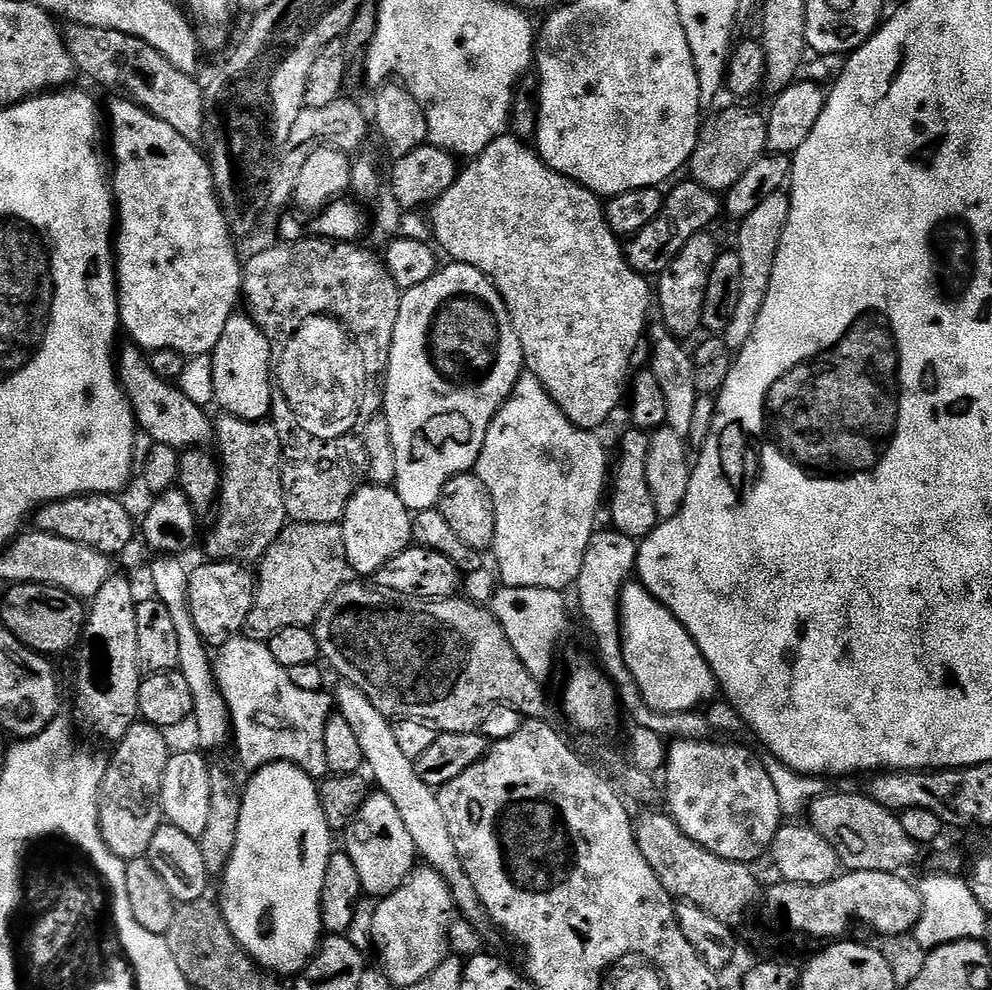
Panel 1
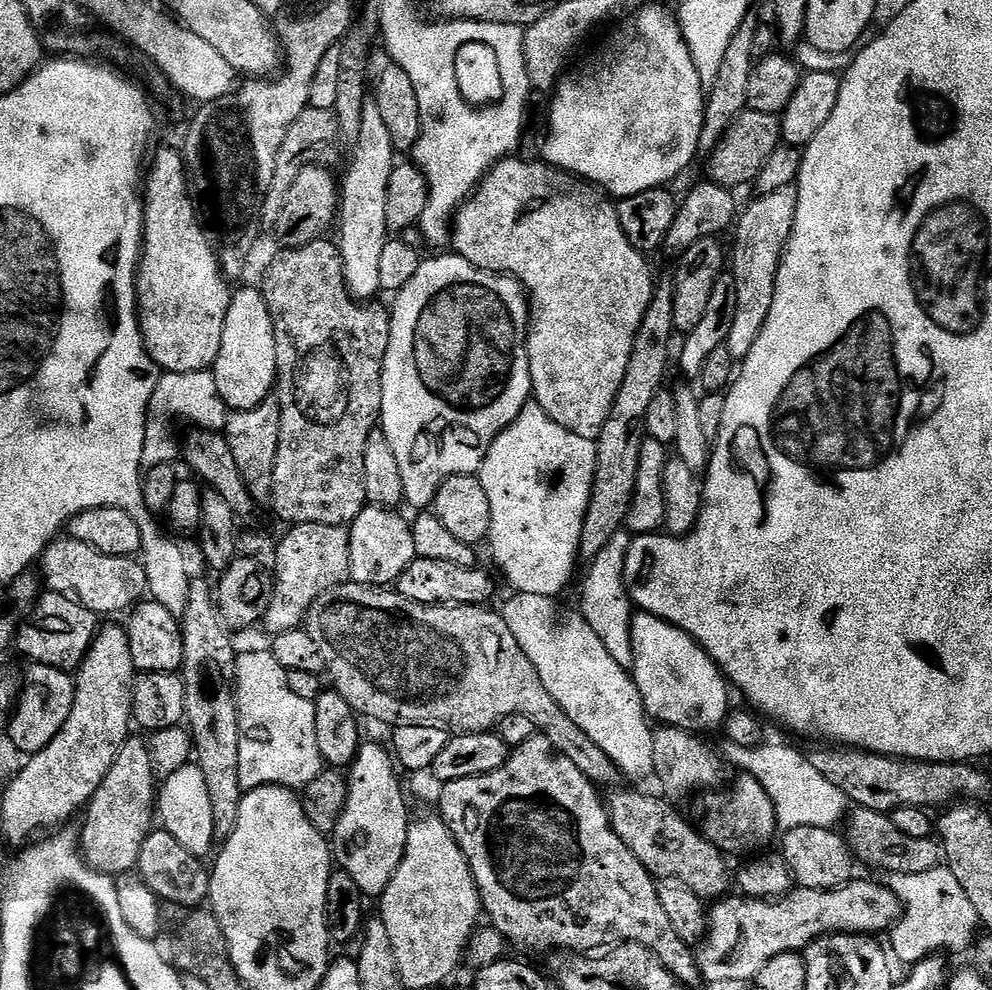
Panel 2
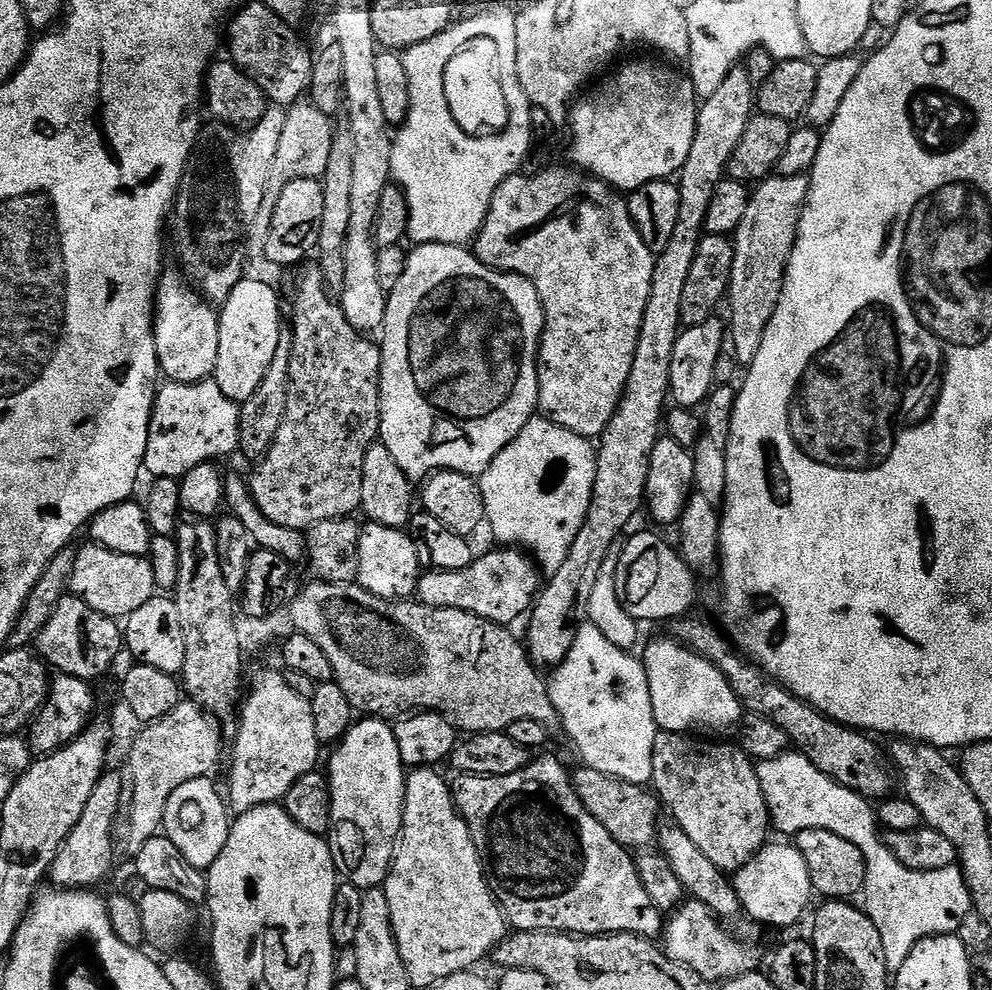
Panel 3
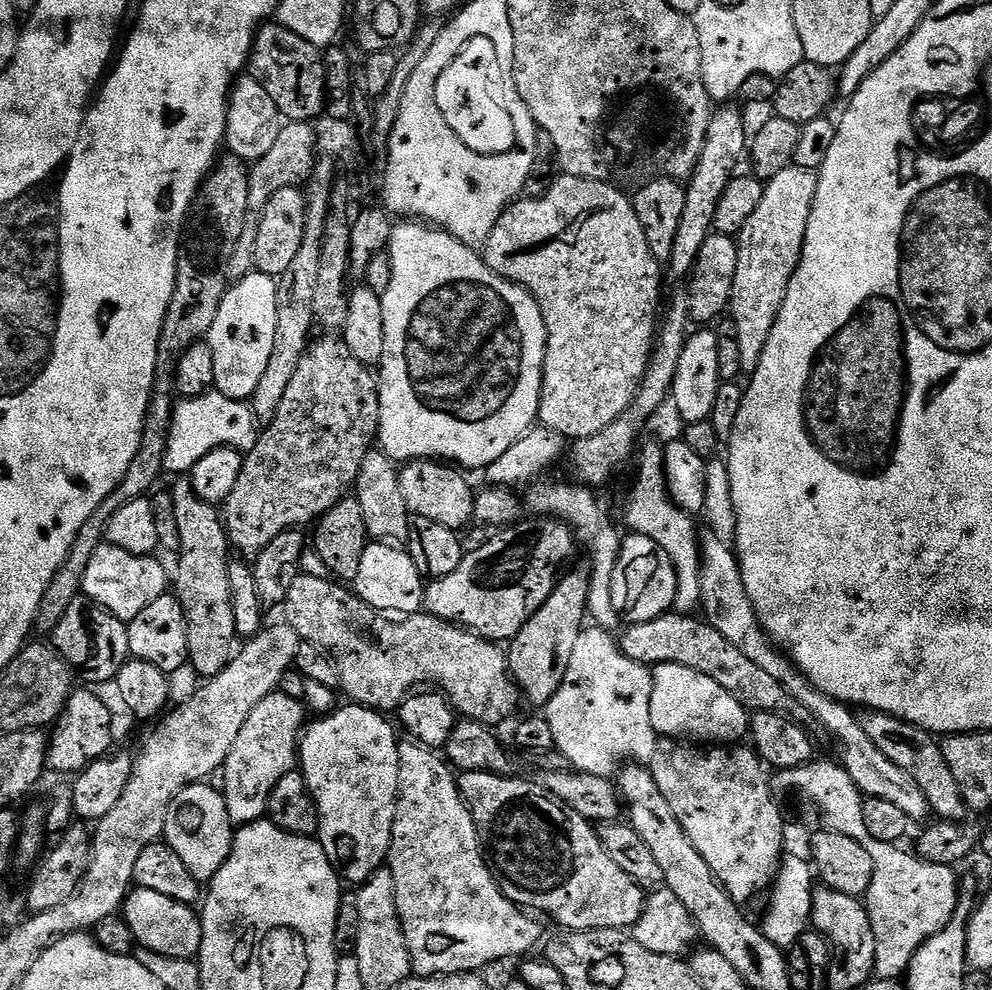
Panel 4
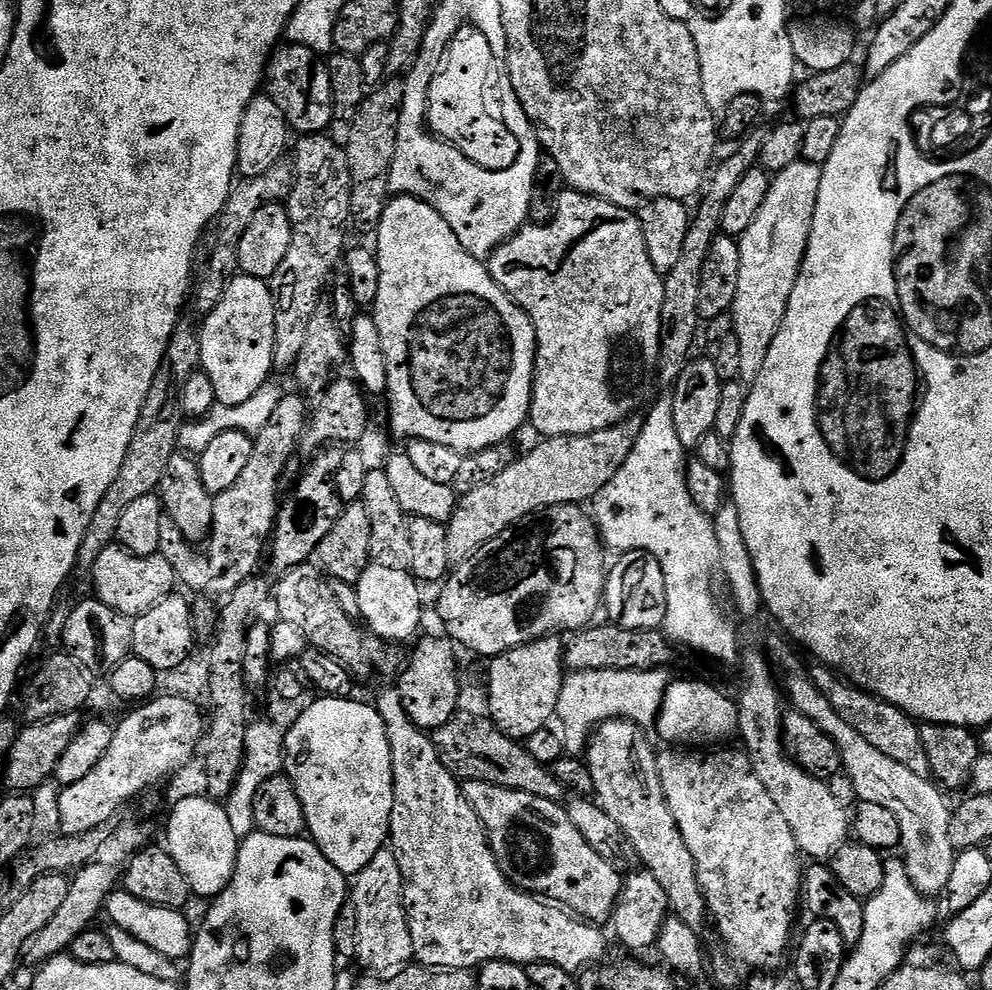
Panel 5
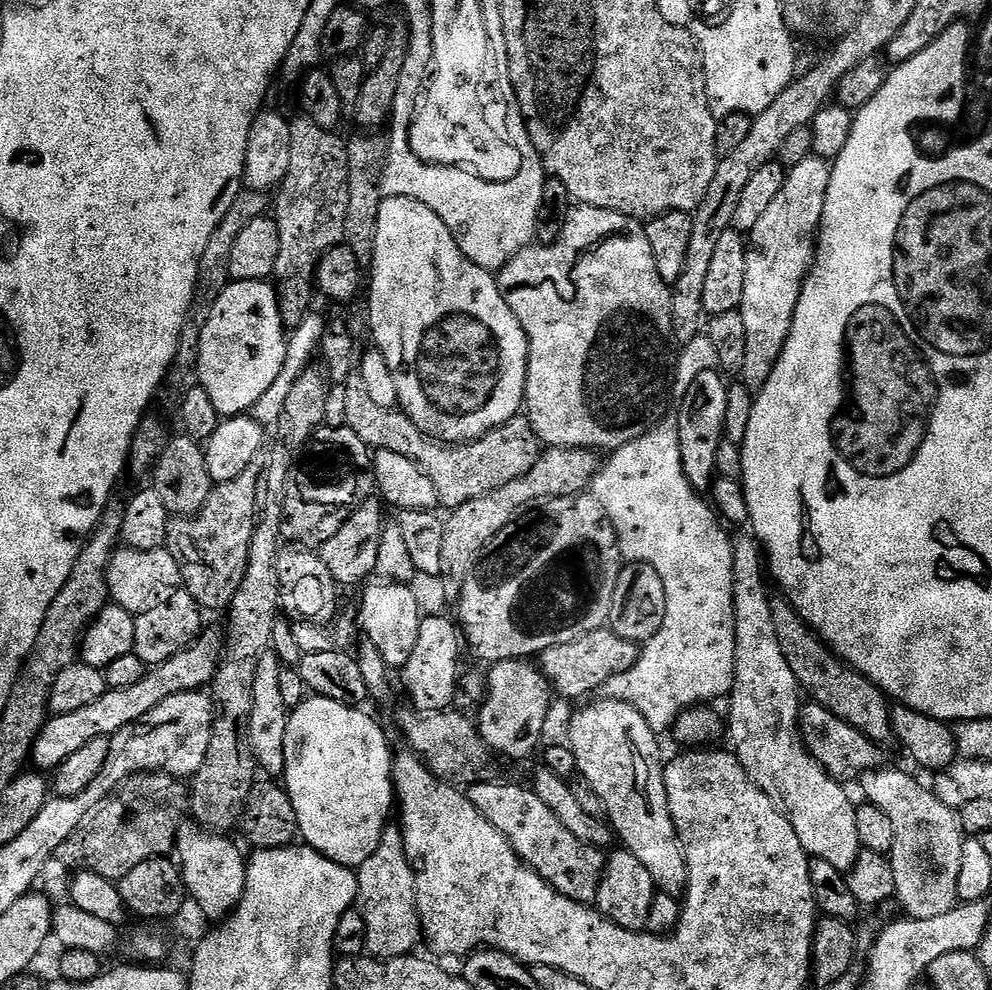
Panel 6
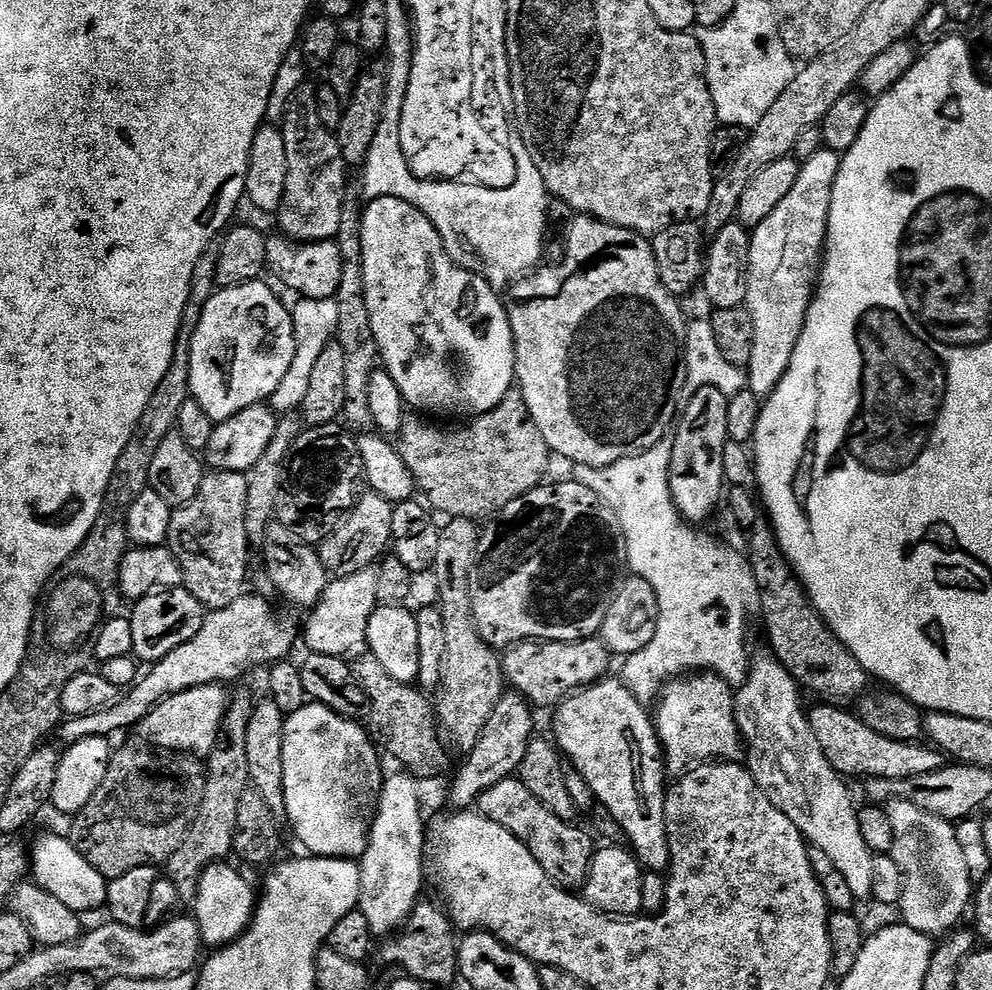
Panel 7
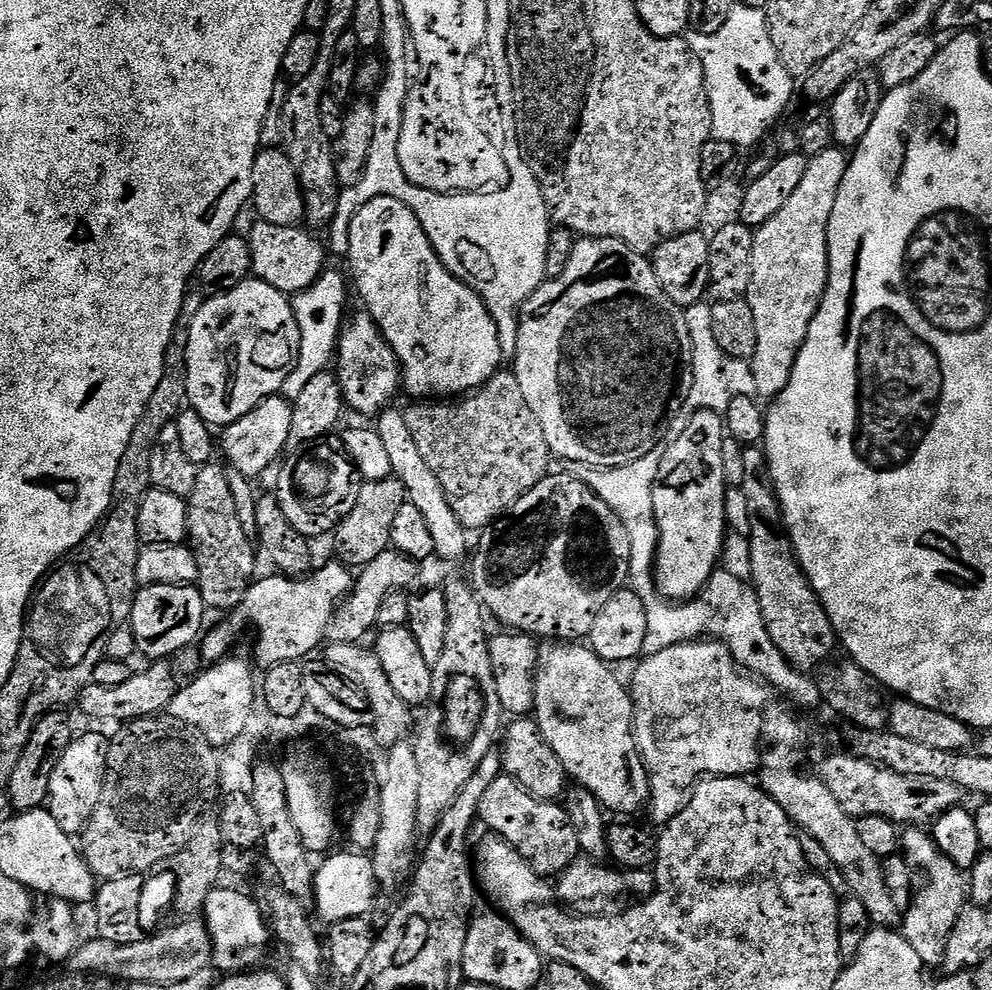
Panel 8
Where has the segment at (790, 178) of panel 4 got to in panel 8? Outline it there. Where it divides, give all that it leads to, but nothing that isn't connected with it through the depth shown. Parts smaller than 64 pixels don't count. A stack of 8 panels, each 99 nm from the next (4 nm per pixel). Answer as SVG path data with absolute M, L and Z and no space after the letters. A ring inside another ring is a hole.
M839 146L822 150L822 154L811 157L802 183L798 190L794 190L794 195L786 202L786 206L782 206L782 210L778 210L770 222L755 229L754 274L750 278L750 290L746 299L750 310L754 310L754 326L758 329L758 350L750 361L757 397L775 398L782 394L782 390L786 390L794 362L806 342L810 322L814 322L816 311L820 309L828 285L830 214L834 214L834 202L838 202L838 190L842 186L842 178L846 178L849 159L849 153Z

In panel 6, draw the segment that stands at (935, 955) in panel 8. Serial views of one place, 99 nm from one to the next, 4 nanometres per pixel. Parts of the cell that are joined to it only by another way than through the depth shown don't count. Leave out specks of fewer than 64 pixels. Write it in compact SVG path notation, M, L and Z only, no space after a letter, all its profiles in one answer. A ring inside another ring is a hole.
M881 766L865 772L858 784L864 787L863 799L878 806L878 810L886 810L887 816L894 821L894 846L890 859L894 870L895 899L900 900L911 919L938 918L938 914L946 914L946 910L956 907L958 903L958 874L962 872L962 846L966 836L957 813L943 804L931 787L924 785L923 788L914 777L888 767Z

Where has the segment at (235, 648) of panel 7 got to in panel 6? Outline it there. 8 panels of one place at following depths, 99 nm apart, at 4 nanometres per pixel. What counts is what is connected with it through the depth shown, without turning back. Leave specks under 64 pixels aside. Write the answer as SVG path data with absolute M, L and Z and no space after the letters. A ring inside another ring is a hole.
M205 627L196 637L196 643L189 644L178 654L174 654L174 658L166 658L166 662L149 667L144 673L142 682L134 682L134 686L109 688L108 692L102 694L102 698L98 698L91 706L70 710L70 714L53 715L44 723L44 729L34 742L31 763L40 770L60 768L62 762L66 762L70 754L82 750L86 742L94 742L94 738L103 736L111 738L115 732L122 730L122 726L130 726L146 714L150 714L150 710L154 710L158 702L166 702L166 698L174 694L194 692L211 685L225 647L226 640L221 629L219 632L216 628Z

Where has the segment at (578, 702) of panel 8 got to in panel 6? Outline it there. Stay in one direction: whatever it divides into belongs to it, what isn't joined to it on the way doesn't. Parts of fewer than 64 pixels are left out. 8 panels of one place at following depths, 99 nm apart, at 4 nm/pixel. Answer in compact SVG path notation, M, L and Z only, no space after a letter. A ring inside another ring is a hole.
M599 699L586 705L573 718L572 725L568 728L566 740L576 759L576 771L601 796L607 823L614 829L618 840L624 843L621 845L627 852L634 854L634 858L638 858L638 862L642 862L646 870L650 870L650 878L659 891L679 897L688 881L688 871L676 827L668 812L664 764L660 760L660 744L656 741L659 740L658 733L646 726L646 718L642 718L642 714L634 710L634 706L621 700Z

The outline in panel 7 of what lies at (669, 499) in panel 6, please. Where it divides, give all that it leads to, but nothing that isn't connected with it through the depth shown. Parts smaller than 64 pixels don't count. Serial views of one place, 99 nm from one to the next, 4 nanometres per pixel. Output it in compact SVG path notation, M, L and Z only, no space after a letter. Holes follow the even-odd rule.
M671 433L663 435L650 451L627 456L608 468L589 471L586 477L588 487L601 496L624 527L622 548L623 551L624 548L628 551L628 564L633 568L631 571L650 582L658 598L660 621L656 623L654 638L650 638L645 648L623 661L622 683L641 702L648 702L652 695L655 697L669 678L676 678L693 670L711 670L729 682L735 681L735 676L743 677L750 667L750 655L748 656L748 648L744 645L748 611L754 608L760 594L749 557L728 547L719 539L711 540L708 536L699 536L694 529L687 528L692 526L686 523L685 517L680 515L676 505L672 503L668 471L672 461L673 439Z

